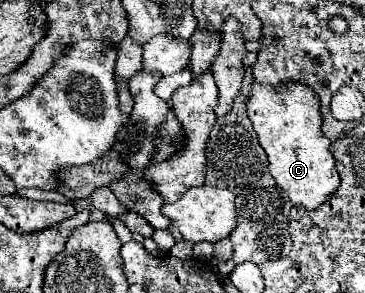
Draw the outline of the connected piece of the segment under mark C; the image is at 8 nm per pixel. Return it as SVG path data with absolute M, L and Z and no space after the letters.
M254 82L250 98L246 102L246 114L258 134L260 146L264 148L264 152L268 156L270 174L274 176L276 184L284 192L288 192L288 198L292 200L292 204L300 204L308 210L324 204L324 200L328 200L328 196L332 196L332 192L336 192L336 188L340 186L340 178L336 172L336 160L334 160L332 152L328 152L330 138L326 138L320 130L322 114L320 114L320 100L318 100L316 92L312 92L310 86L296 84L296 82L288 82L288 84L280 84L280 86L268 86L268 84Z

